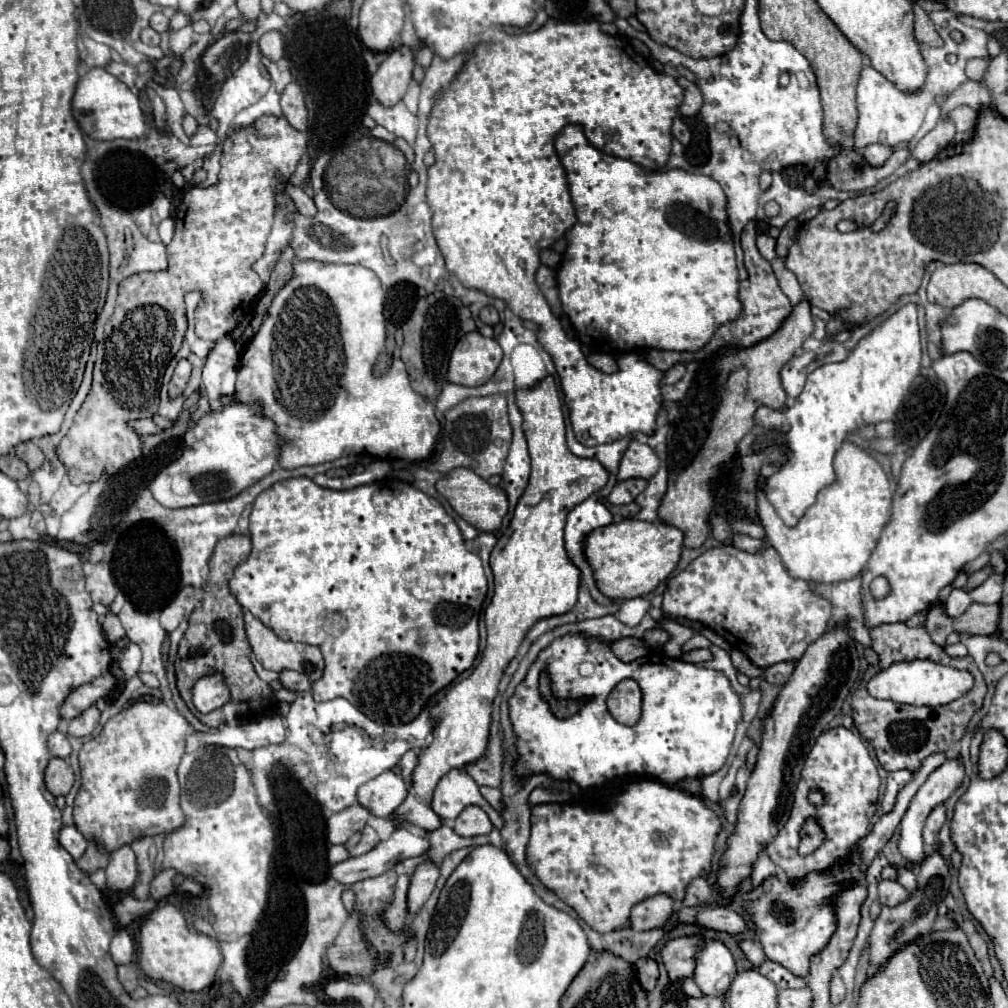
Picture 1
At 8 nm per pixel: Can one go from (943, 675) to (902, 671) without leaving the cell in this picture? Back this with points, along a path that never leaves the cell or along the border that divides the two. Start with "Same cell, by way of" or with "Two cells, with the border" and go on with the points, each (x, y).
Same cell, by way of (943, 684)

